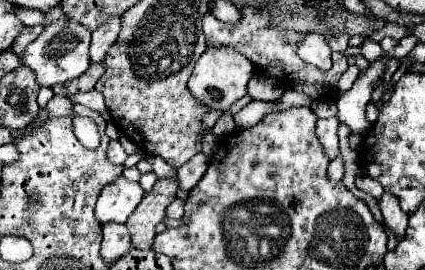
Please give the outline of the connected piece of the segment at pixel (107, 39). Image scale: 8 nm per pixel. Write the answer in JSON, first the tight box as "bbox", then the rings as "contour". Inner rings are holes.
{"bbox":[90,18,120,62],"contour":[[[112,18],[92,32],[90,62],[102,62],[104,60],[108,48],[116,42],[118,32],[120,32],[120,18]]]}

